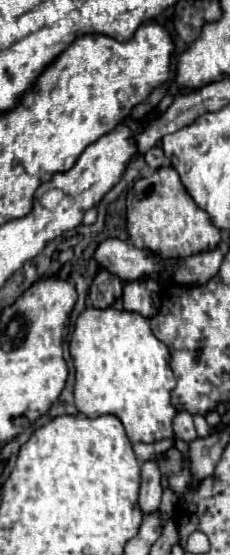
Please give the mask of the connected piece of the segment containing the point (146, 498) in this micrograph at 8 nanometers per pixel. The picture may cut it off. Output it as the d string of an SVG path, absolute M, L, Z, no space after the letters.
M155 460L141 462L141 492L139 506L143 514L151 514L161 504L161 470Z

